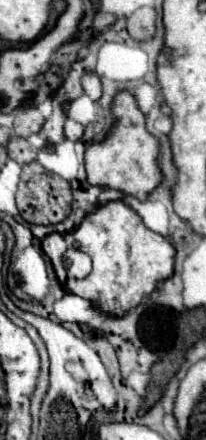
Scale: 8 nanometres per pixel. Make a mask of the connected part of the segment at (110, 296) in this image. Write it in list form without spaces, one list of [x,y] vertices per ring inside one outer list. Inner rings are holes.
[[[122,200],[106,202],[98,206],[94,212],[86,214],[82,224],[66,234],[50,234],[42,240],[42,248],[52,260],[56,278],[64,286],[64,290],[72,290],[72,294],[90,300],[94,306],[98,306],[106,316],[124,316],[130,308],[138,306],[144,296],[148,296],[156,284],[164,278],[170,278],[174,272],[174,246],[168,242],[168,238],[148,230],[142,224],[142,218]],[[64,248],[78,248],[86,252],[92,258],[92,274],[88,274],[84,280],[66,278],[64,284],[64,266],[58,256],[64,254]]]

